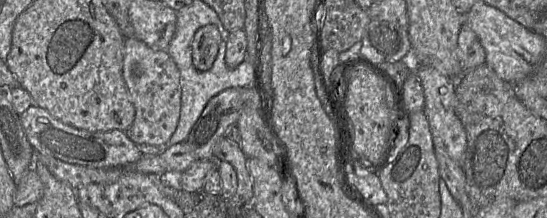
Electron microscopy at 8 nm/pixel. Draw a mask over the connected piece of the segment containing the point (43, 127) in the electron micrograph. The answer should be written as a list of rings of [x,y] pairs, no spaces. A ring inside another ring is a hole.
[[[32,105],[20,115],[26,138],[35,153],[60,161],[90,168],[120,167],[130,165],[142,158],[138,146],[120,130],[90,132],[66,125],[52,117],[49,112]]]

